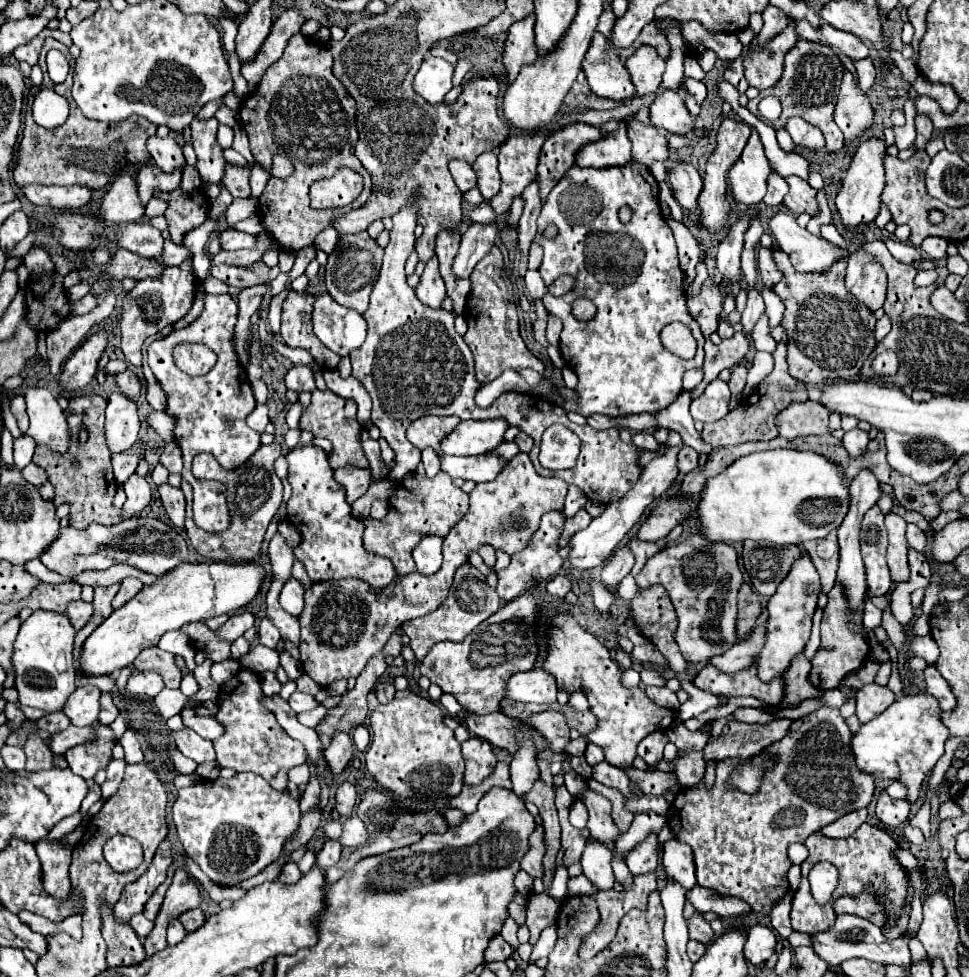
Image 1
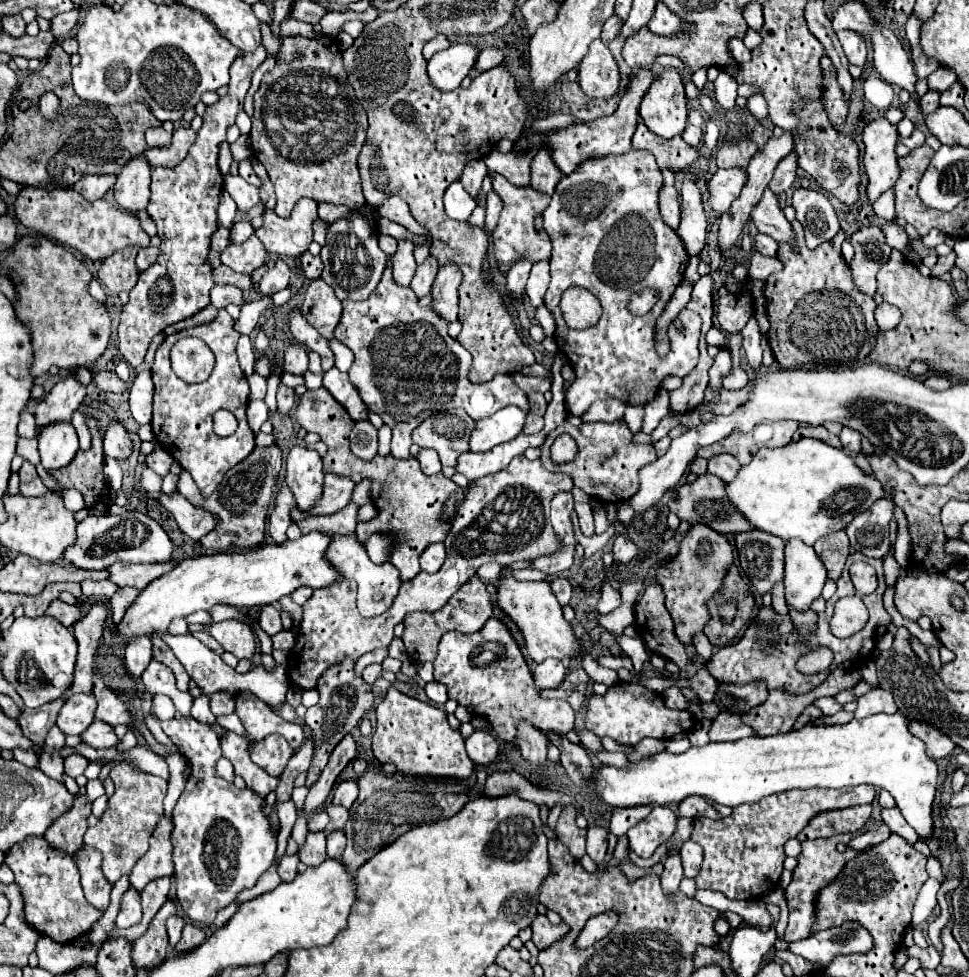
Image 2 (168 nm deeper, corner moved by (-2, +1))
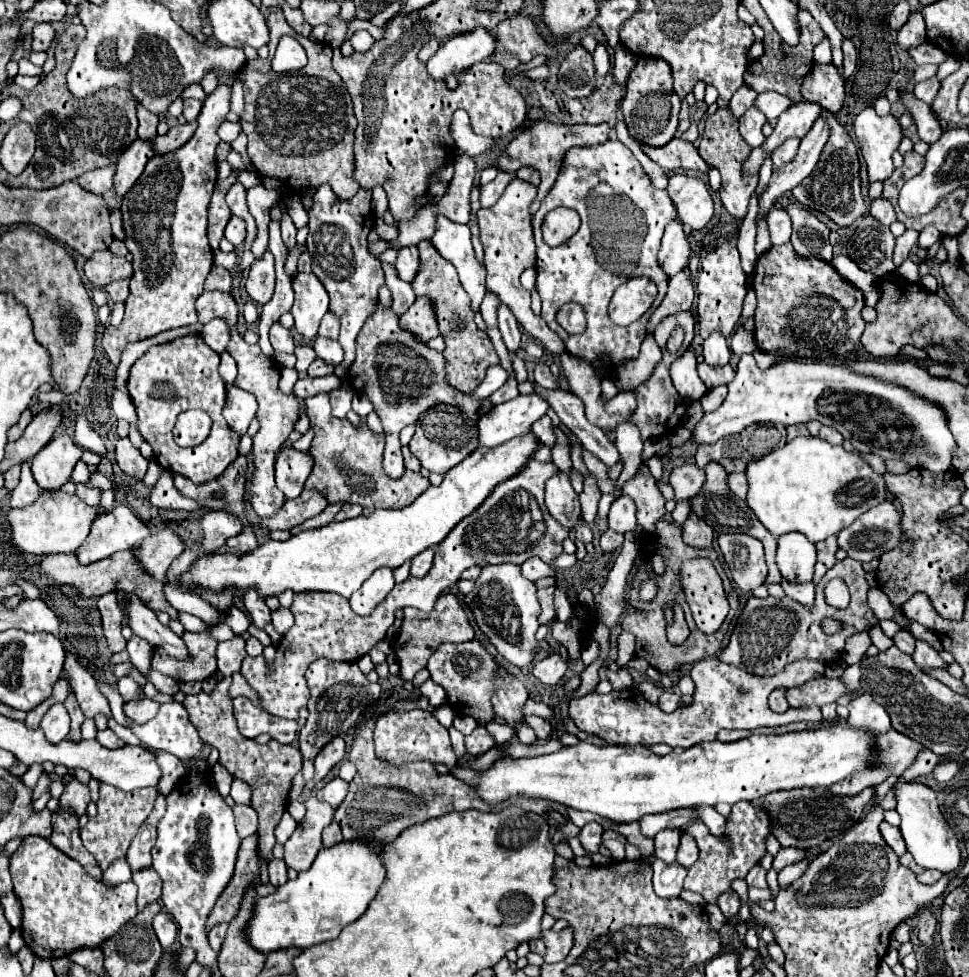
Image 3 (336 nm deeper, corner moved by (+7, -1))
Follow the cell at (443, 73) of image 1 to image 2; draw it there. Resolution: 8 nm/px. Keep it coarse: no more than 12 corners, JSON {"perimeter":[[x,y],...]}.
{"perimeter":[[455,43],[427,65],[431,85],[457,89],[473,69],[477,49]]}

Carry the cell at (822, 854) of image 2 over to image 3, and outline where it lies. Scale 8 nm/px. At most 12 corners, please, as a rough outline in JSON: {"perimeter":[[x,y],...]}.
{"perimeter":[[796,847],[780,849],[774,857],[774,869],[780,871],[786,865],[804,859],[806,851]]}

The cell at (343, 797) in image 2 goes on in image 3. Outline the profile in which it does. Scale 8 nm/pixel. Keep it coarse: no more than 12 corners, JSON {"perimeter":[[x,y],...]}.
{"perimeter":[[334,777],[316,791],[320,801],[332,809],[342,803],[348,783]]}

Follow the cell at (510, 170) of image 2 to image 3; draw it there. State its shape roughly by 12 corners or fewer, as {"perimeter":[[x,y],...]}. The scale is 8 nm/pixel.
{"perimeter":[[540,121],[494,161],[516,173],[540,171],[530,213],[552,189],[564,153],[608,141],[608,125]]}

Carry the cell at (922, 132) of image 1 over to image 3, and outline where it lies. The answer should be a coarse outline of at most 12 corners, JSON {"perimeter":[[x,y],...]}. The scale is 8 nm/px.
{"perimeter":[[936,77],[916,83],[914,95],[930,105],[940,81]]}

